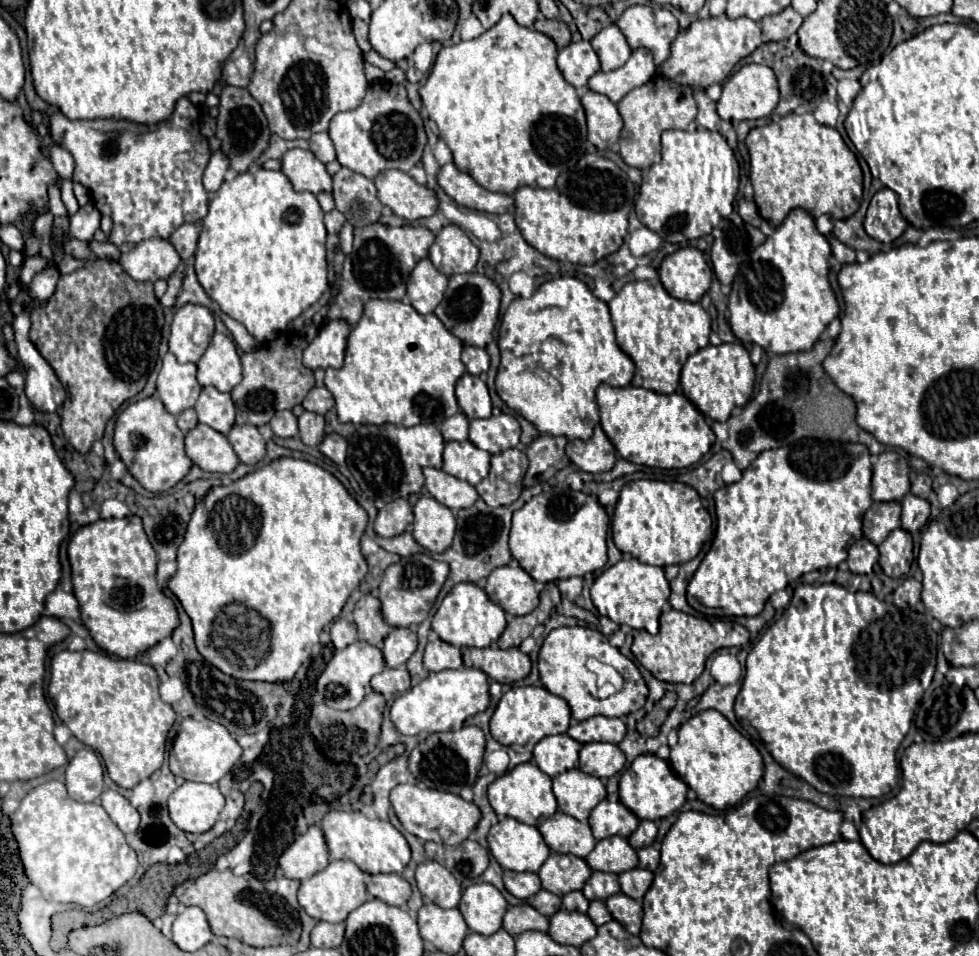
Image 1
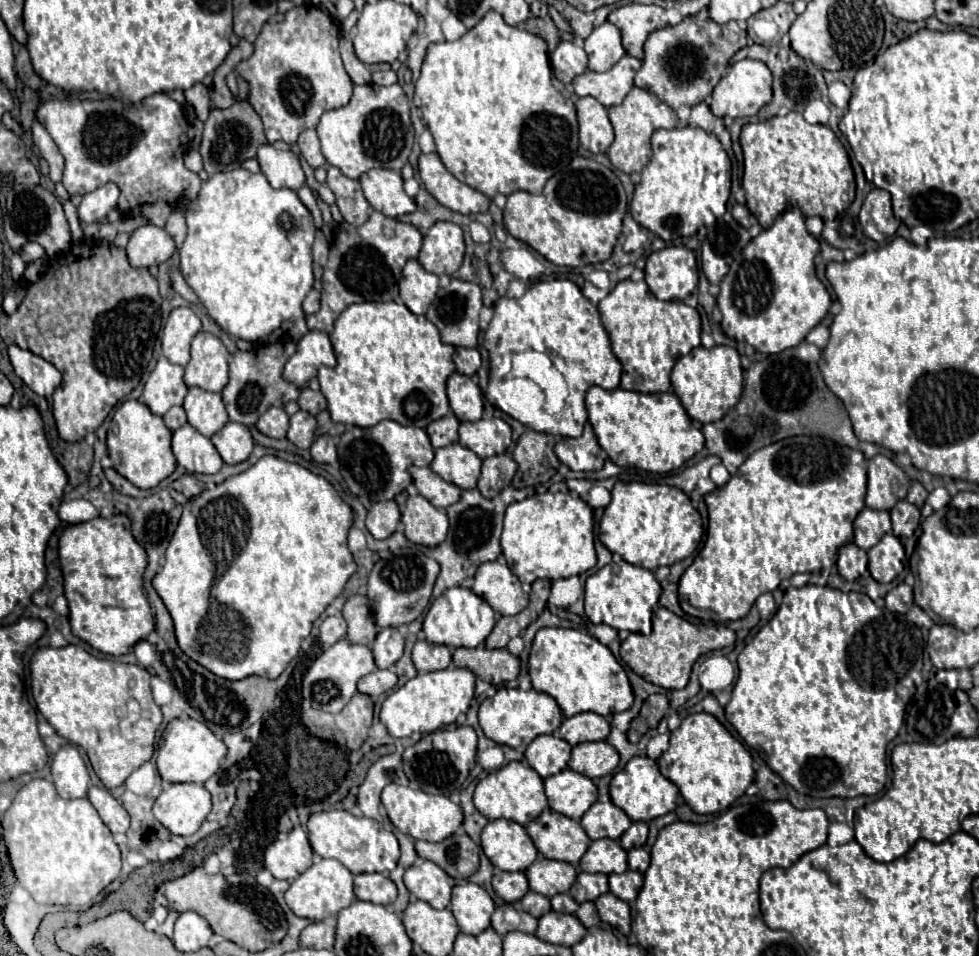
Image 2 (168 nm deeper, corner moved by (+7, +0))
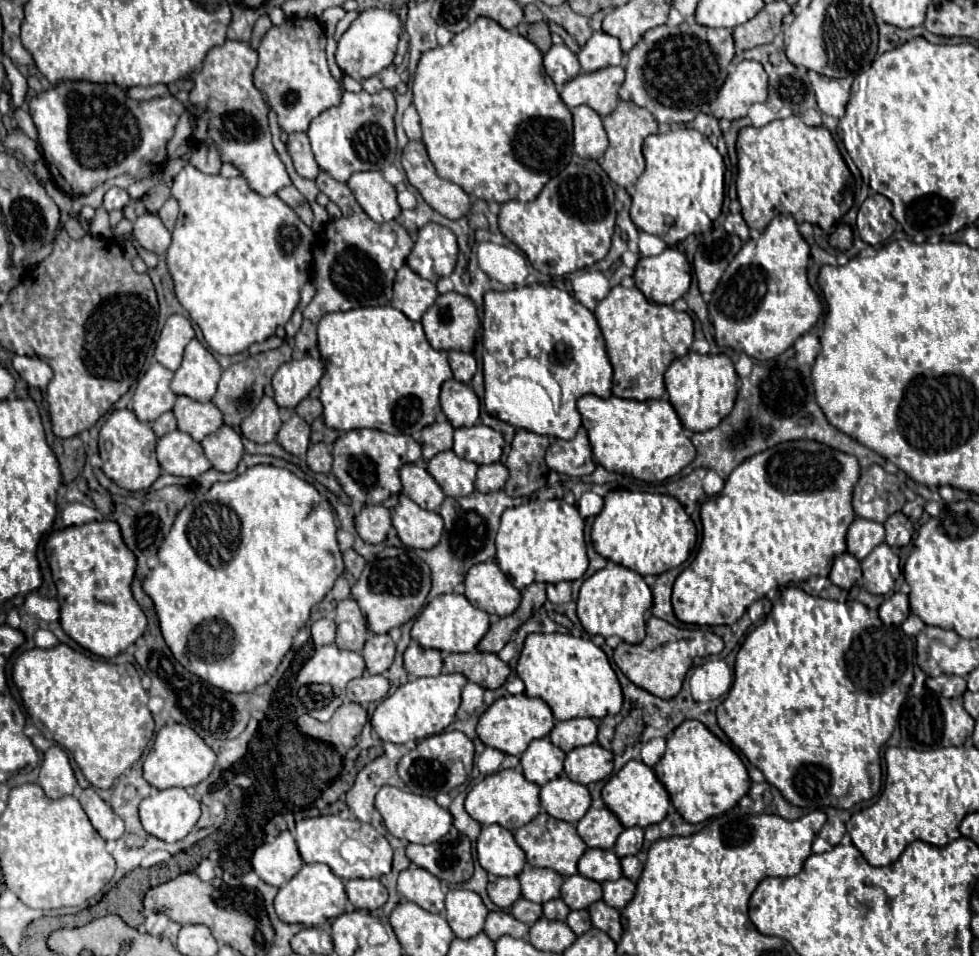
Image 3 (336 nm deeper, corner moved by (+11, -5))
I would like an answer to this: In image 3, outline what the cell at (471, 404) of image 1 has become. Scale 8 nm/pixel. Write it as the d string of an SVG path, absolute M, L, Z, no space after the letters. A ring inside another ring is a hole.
M449 379L441 387L441 409L453 427L469 427L479 421L479 399L465 383Z

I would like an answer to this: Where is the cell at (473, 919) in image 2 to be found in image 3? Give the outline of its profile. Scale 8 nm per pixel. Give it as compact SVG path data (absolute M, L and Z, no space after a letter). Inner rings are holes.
M451 889L445 899L445 917L459 939L471 939L483 931L487 907L481 897L467 889Z

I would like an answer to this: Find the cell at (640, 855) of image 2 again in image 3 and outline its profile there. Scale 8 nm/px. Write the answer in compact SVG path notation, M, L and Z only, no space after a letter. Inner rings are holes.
M631 855L629 857L623 857L621 859L621 867L623 867L623 875L629 877L629 881L633 881L633 883L639 881L641 871L643 871L643 865L641 865L641 861L637 857L631 857Z

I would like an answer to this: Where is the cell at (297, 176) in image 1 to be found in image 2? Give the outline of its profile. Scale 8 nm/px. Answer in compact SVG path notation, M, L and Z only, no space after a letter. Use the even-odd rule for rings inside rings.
M269 144L257 150L261 172L267 176L273 188L299 190L305 186L305 174L299 158L291 150L277 150Z

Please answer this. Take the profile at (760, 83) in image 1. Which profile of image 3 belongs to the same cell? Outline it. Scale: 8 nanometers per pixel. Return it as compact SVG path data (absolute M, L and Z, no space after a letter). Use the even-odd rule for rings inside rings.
M741 61L725 79L723 87L717 93L715 103L711 103L711 115L717 119L741 119L747 115L747 109L753 103L765 103L767 99L767 73L759 61Z

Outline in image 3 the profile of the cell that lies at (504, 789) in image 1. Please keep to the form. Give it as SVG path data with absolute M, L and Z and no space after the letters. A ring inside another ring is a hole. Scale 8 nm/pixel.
M503 769L499 773L487 775L483 781L479 781L465 799L465 811L481 825L501 825L509 831L519 829L521 825L529 823L533 817L539 815L539 787L523 777L517 769Z

